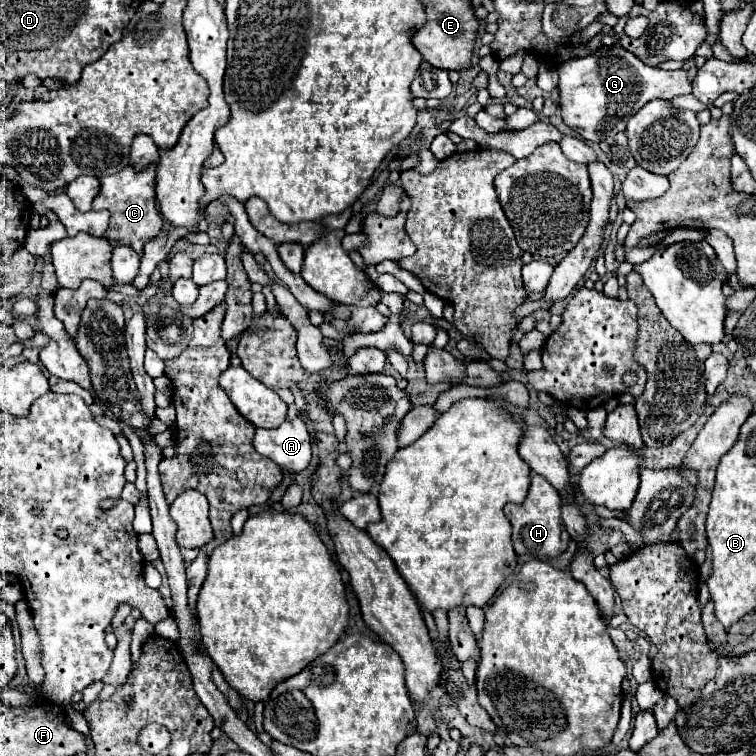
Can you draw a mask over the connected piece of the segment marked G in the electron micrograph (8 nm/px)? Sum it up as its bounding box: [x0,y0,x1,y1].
[560,45,692,143]

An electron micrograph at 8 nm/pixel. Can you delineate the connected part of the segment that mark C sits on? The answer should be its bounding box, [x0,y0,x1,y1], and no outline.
[92,165,164,255]

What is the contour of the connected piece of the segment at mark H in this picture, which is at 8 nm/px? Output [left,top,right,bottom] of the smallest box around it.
[504,475,570,557]

